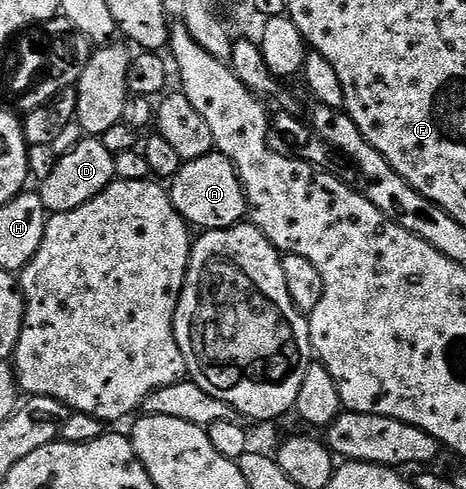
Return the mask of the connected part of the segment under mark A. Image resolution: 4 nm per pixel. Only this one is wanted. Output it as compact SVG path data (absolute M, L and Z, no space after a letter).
M213 150L207 156L181 163L178 174L170 181L170 195L172 204L178 210L182 219L188 221L189 225L196 230L211 230L213 228L235 228L248 216L248 200L244 197L244 186L240 182L231 160Z

